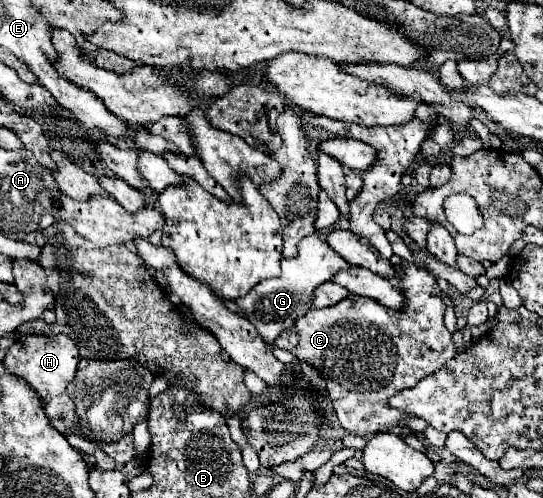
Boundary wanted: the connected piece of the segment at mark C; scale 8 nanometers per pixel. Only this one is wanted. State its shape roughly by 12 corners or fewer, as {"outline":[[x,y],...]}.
{"outline":[[402,266],[394,312],[352,294],[274,342],[318,368],[340,426],[386,404],[456,354],[436,278]]}

